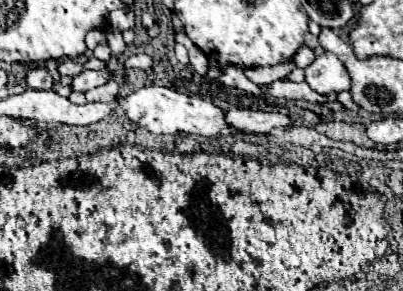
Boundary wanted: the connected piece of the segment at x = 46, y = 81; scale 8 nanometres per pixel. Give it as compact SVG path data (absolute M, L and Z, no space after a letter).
M37 68L31 72L31 80L27 80L29 88L37 88L37 90L49 90L53 86L53 78L49 76L47 70Z

